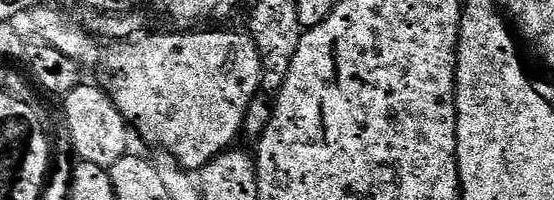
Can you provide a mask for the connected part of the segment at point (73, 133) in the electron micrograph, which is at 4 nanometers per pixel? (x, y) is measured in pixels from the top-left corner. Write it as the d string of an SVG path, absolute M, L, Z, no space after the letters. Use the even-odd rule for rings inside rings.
M83 82L66 95L61 104L66 115L66 132L78 160L92 162L92 166L108 170L131 151L131 125L127 124L107 91L102 89L101 92L96 85Z

